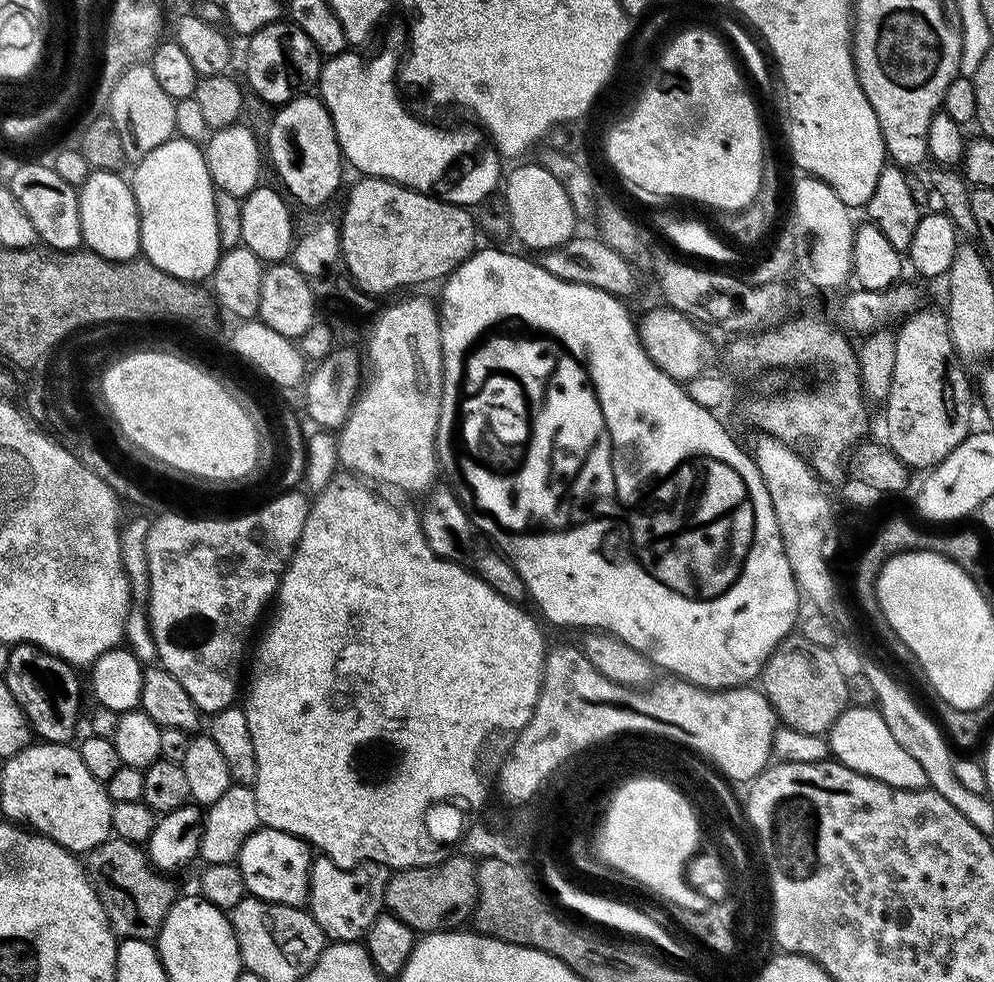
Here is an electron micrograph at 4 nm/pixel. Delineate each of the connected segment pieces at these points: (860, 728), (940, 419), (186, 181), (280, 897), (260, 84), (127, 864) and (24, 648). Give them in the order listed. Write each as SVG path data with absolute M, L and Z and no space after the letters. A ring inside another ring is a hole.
M875 707L845 708L826 735L831 755L850 770L869 776L871 780L888 784L892 788L918 790L928 787L926 770L922 770L922 766L918 766L918 762L914 762L914 758L910 758L910 754L906 754L906 750L902 750L898 742L894 742L894 734L890 734L882 714Z
M923 308L913 312L895 329L894 382L890 382L890 394L882 404L884 428L888 431L887 447L912 470L931 470L942 463L969 436L968 423L972 420L972 404L974 408L974 392L972 388L968 389L965 365L954 350L947 315L943 311L935 312L932 308Z
M173 138L146 154L135 165L136 173L130 176L132 193L140 211L140 246L143 255L158 270L180 280L204 282L212 276L222 255L218 238L218 218L216 217L216 193L210 170L207 169L205 149L199 143L181 138Z
M260 826L242 842L238 867L247 888L247 895L268 900L271 904L299 908L308 904L313 859L313 849L302 838L289 832Z
M281 18L272 24L262 26L252 36L247 37L248 44L248 84L256 91L260 100L271 106L290 102L296 96L305 95L317 87L322 67L320 51L302 34L297 24Z
M110 838L87 853L86 871L117 937L149 942L157 939L160 926L164 923L170 906L177 899L178 891L176 892L167 875L153 869L141 845Z
M13 644L9 652L12 653L4 664L2 679L10 686L10 694L14 694L18 706L22 706L22 710L27 714L28 725L33 733L41 741L50 744L69 743L76 732L76 719L80 716L80 680L76 677L77 669L62 658L41 648L35 648L32 644Z

